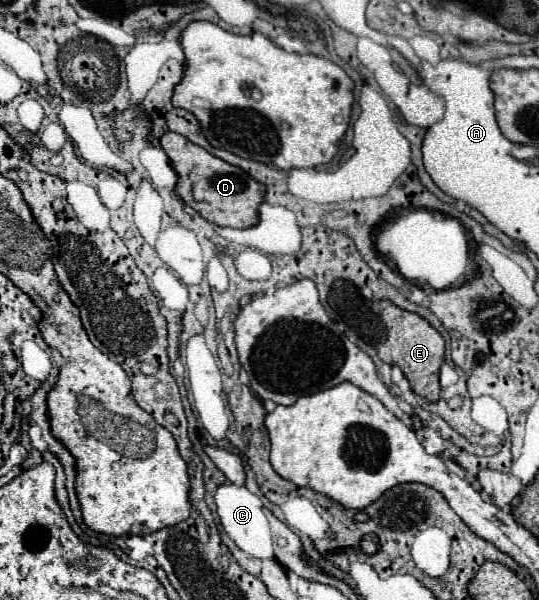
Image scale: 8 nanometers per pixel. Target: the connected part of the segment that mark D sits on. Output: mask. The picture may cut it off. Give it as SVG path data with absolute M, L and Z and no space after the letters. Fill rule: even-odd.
M165 132L161 136L161 148L165 150L173 170L177 172L175 192L179 198L199 212L207 222L229 228L249 228L257 224L257 208L263 202L265 186L255 182L241 168L223 162L217 156L211 156L207 150L195 146L187 138L175 132Z

